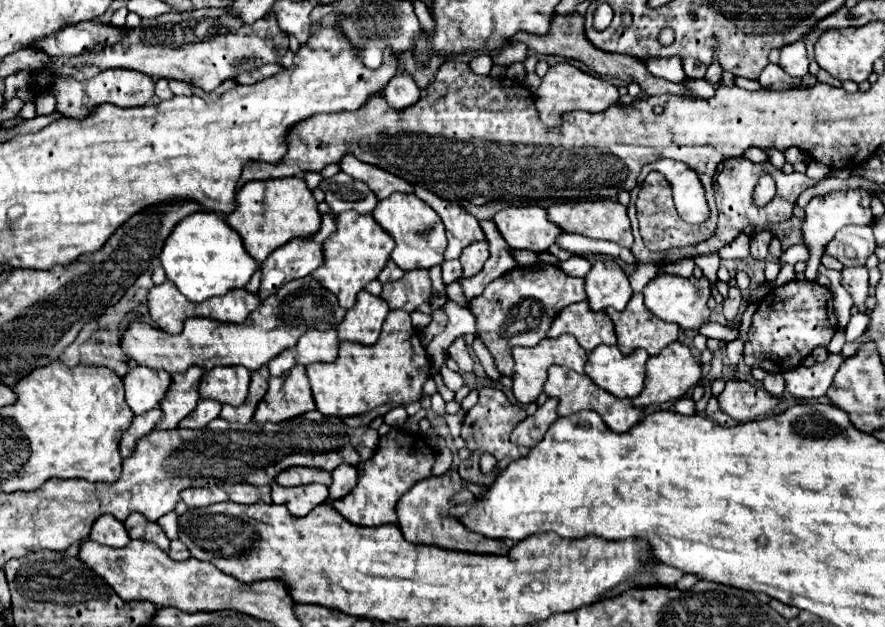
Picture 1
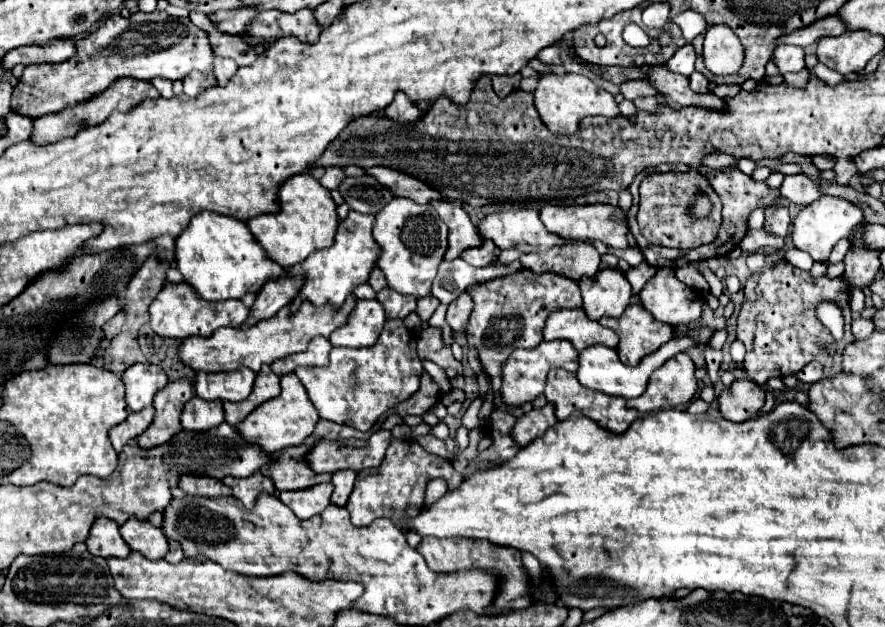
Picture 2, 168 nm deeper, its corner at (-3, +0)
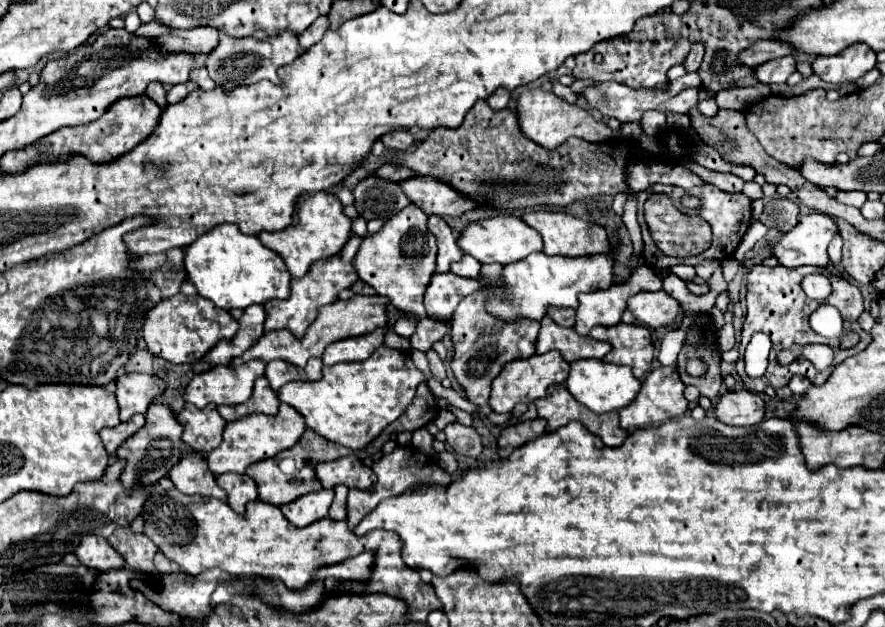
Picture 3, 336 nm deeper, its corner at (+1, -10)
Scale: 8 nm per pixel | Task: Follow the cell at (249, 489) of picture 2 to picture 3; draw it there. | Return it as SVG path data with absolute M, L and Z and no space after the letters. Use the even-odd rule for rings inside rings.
M222 474L216 478L218 486L228 492L228 504L238 512L246 512L246 504L258 500L258 486L246 474Z

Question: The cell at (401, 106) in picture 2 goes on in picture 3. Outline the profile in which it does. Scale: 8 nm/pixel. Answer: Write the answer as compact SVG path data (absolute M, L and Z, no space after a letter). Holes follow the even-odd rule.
M398 128L398 130L392 130L392 132L384 134L384 136L382 136L382 142L384 142L386 148L390 148L390 150L408 150L408 148L412 148L414 138L412 138L412 134L410 134L408 130Z

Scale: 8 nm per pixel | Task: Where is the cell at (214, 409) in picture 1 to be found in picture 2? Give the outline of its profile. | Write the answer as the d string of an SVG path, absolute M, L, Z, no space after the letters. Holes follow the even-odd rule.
M198 396L190 398L182 410L182 426L184 430L194 430L194 432L204 432L208 428L216 428L218 424L224 422L224 410L220 400L206 402Z

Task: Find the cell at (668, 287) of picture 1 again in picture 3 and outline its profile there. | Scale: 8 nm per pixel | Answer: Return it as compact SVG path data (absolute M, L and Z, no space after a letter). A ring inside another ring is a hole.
M664 290L638 292L628 300L628 308L640 324L652 330L666 328L682 314L682 304Z

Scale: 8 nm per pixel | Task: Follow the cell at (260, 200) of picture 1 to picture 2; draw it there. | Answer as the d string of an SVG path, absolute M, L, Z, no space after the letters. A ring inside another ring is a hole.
M298 174L292 176L290 180L286 180L280 188L280 206L282 210L278 214L264 214L264 216L256 216L252 220L248 220L248 228L250 232L256 236L256 240L260 240L260 244L264 246L264 250L268 252L268 256L272 260L276 260L282 268L292 268L294 264L306 260L312 252L322 250L322 248L330 248L334 236L336 236L336 228L338 228L338 212L336 212L336 202L332 200L330 192L310 174Z

